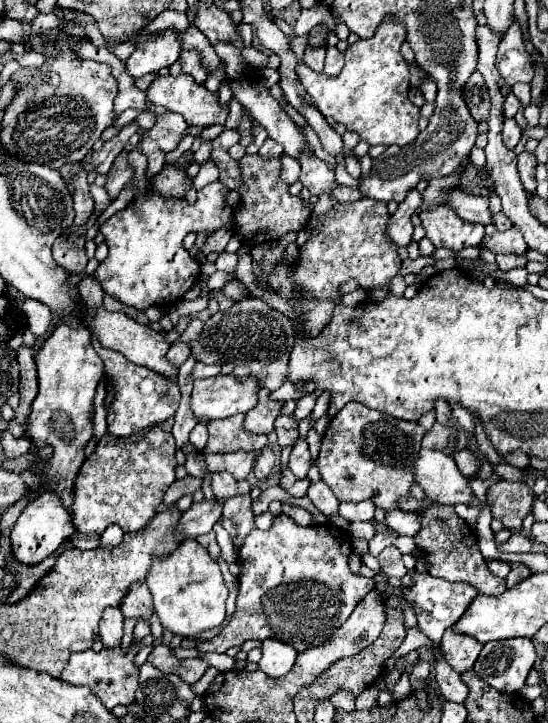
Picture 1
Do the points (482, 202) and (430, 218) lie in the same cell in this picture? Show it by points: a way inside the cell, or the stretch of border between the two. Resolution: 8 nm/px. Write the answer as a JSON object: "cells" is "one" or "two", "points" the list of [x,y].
{"cells":"two","points":[[445,204],[448,205],[450,209],[453,209],[456,212],[456,215],[460,216],[461,220],[466,220],[470,223],[481,223],[485,226]]}

